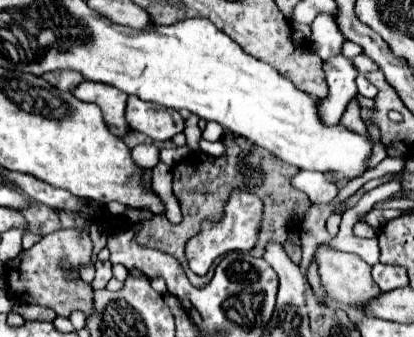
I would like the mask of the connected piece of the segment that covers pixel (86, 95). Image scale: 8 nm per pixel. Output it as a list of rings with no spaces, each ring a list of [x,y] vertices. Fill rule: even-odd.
[[[83,80],[81,84],[75,86],[73,96],[79,100],[97,104],[103,112],[103,120],[105,120],[111,134],[115,134],[115,136],[127,134],[129,126],[125,122],[125,102],[127,102],[125,92],[121,92],[113,86],[105,86],[101,82]]]

